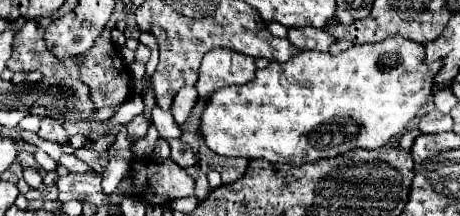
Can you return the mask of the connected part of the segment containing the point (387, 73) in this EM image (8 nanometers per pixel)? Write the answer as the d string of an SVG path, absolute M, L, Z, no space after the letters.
M393 35L385 41L379 43L367 43L367 45L353 45L351 49L347 49L341 55L331 55L331 53L317 53L317 51L301 51L299 55L295 55L293 59L289 59L287 63L269 63L269 67L259 69L257 77L251 83L245 85L233 85L233 87L223 87L221 91L213 93L209 97L209 101L205 103L203 115L201 115L201 127L199 133L205 141L205 145L223 157L245 157L245 159L267 159L271 163L287 163L287 165L303 165L309 161L319 161L323 157L337 157L349 149L379 149L383 145L387 145L389 141L393 141L395 137L399 137L399 133L405 131L407 123L417 115L417 111L425 105L425 101L431 97L433 93L433 77L439 71L441 61L433 61L433 63L425 63L425 49L421 43L409 41L401 35Z

